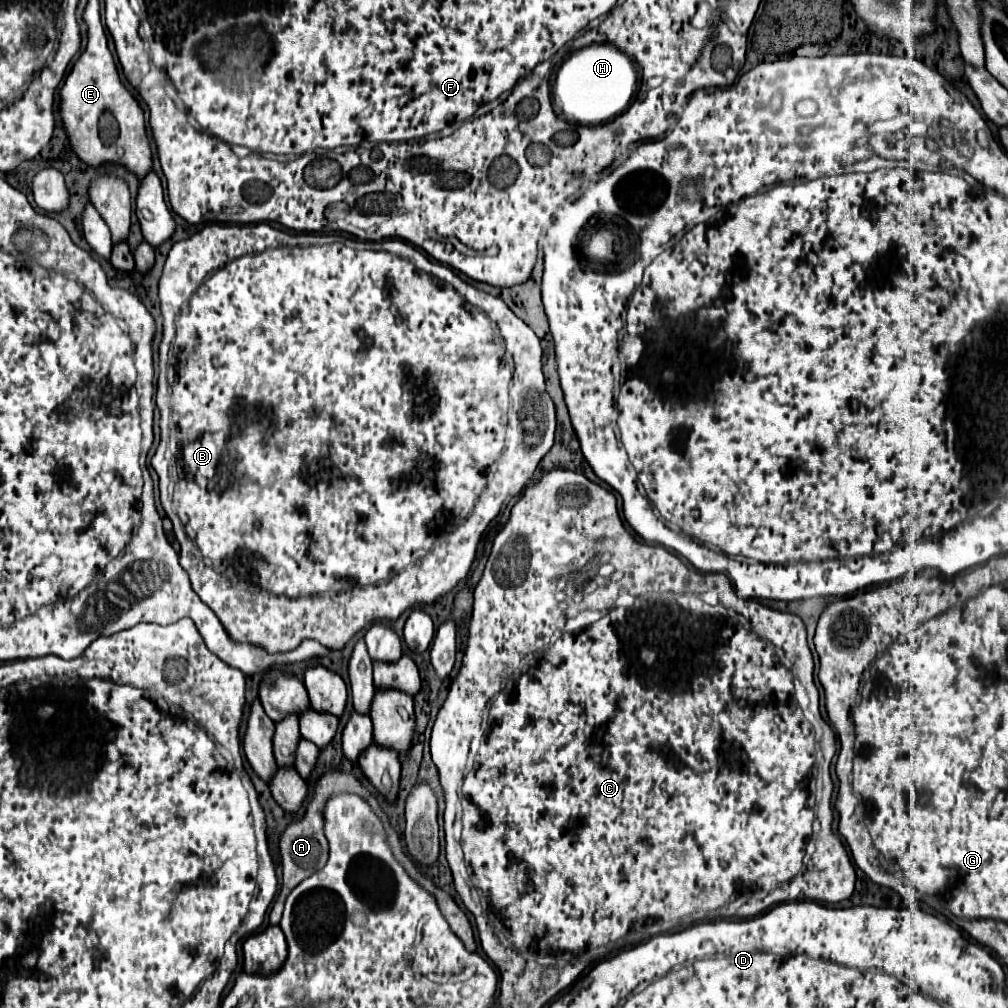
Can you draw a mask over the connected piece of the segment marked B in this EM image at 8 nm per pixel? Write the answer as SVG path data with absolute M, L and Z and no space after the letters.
M267 222L245 225L207 224L207 227L203 227L203 231L195 233L187 241L179 241L179 243L173 245L173 249L169 251L169 257L165 261L165 267L163 267L161 281L159 281L159 299L161 299L161 311L163 311L163 339L159 343L159 367L161 369L159 369L159 379L157 379L157 407L161 411L161 423L159 425L165 427L163 421L169 419L169 437L167 437L169 443L163 449L159 449L157 455L155 455L155 459L157 459L155 461L155 471L159 479L161 479L159 481L160 502L163 509L165 509L165 513L167 513L167 517L173 521L173 531L175 531L175 537L177 537L177 541L181 545L181 567L187 571L193 591L201 597L203 603L207 603L215 611L215 615L221 619L225 631L229 633L229 637L233 641L257 645L257 647L265 649L267 653L285 653L285 651L295 649L305 639L315 639L321 645L325 645L327 649L341 651L359 631L371 627L373 623L377 623L377 621L395 621L409 607L433 605L439 597L443 597L449 591L453 591L453 587L461 579L467 577L467 573L469 573L469 569L471 569L471 565L475 561L475 553L477 553L477 545L481 541L481 535L487 529L487 525L499 513L503 501L507 497L521 495L529 487L529 483L533 481L535 469L537 469L539 461L553 447L553 437L555 437L555 405L553 405L549 393L545 391L545 377L543 377L543 371L541 371L541 367L543 367L543 361L541 361L541 357L543 357L541 341L531 331L531 327L525 325L503 303L503 299L491 297L491 295L487 295L483 291L477 291L473 285L469 285L463 279L459 279L449 267L431 261L427 255L423 255L411 243L403 243L399 239L389 241L391 253L371 251L371 249L357 251L357 239L349 236L345 238L341 234L338 234L338 241L334 242L335 237L329 234L298 233L297 235L295 233L295 235L291 235L287 231L271 227Z

